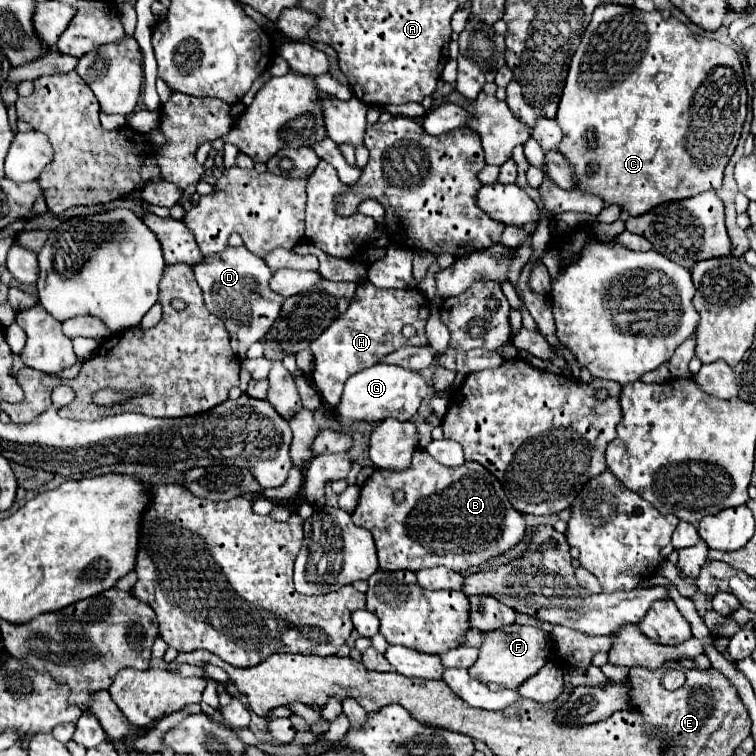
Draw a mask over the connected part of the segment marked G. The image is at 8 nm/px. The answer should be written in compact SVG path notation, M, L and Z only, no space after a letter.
M375 364L371 368L365 368L357 374L353 374L345 382L345 390L341 396L341 404L337 406L335 414L339 422L353 424L359 420L385 420L385 418L397 418L397 420L411 420L417 414L419 404L423 398L439 394L433 384L427 382L427 378L421 372L413 372L409 368L401 368L397 364Z

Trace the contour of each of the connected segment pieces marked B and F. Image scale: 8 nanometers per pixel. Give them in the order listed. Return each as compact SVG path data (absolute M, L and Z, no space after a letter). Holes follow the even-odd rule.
M415 450L411 466L403 472L375 470L375 474L361 488L361 498L353 514L353 522L367 528L377 546L377 558L381 570L421 570L433 566L445 566L457 572L465 572L473 566L481 566L505 552L509 552L519 542L525 542L529 526L521 512L511 508L499 480L481 464L465 462L457 468L439 464L425 450ZM403 490L405 502L397 504L393 492Z
M511 624L493 632L483 632L483 644L479 646L479 656L469 668L469 674L483 682L489 690L517 690L529 676L533 676L547 664L549 652L551 640L547 632L533 626Z

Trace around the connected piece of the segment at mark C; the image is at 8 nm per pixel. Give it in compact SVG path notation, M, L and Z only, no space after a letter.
M603 4L603 6L595 8L591 22L589 22L587 30L581 36L581 44L575 50L575 54L571 58L571 64L569 64L567 82L565 82L561 102L559 102L559 110L557 110L557 124L561 126L561 130L565 134L559 150L575 166L575 174L577 174L581 190L603 198L605 206L619 204L631 216L641 216L641 214L649 212L653 206L657 206L661 202L691 198L691 196L697 196L699 192L717 190L721 186L723 168L727 166L727 162L729 162L729 158L731 158L731 154L737 146L737 140L739 140L739 134L741 134L741 128L743 128L743 122L745 122L745 110L747 110L745 74L743 74L739 54L731 46L725 46L725 44L721 44L719 40L713 40L713 38L693 34L677 18L673 18L673 16L663 18L659 10L643 12L635 6Z

